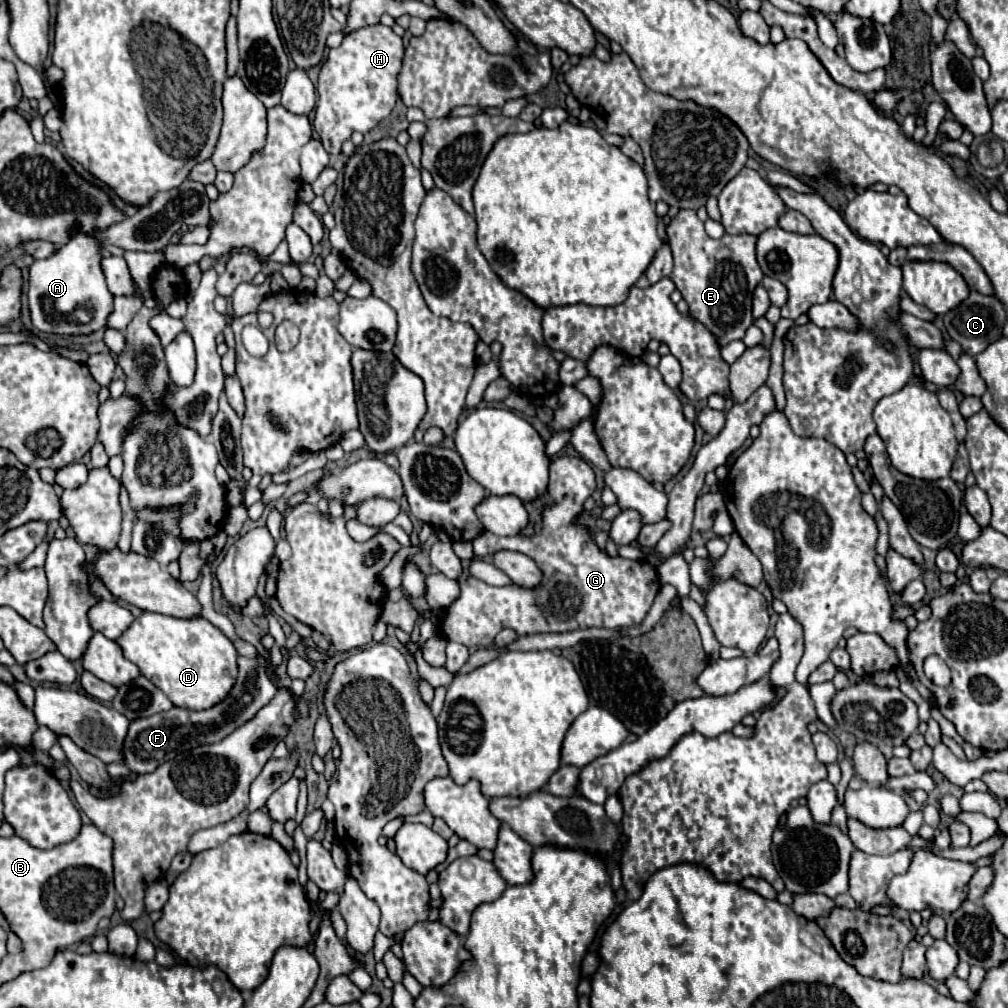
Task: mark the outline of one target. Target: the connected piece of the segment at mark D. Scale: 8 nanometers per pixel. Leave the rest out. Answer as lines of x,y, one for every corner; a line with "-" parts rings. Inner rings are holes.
143,612
117,640
125,658
139,666
165,696
179,708
207,710
223,702
237,680
237,650
221,630
205,618
169,618
165,614

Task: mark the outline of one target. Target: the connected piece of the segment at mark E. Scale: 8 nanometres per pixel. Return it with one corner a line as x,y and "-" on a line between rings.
679,210
667,228
667,236
675,262
669,278
687,300
691,316
703,322
715,334
719,344
743,340
745,330
753,324
753,290
763,278
755,258
757,236
723,234
719,240
713,240
705,234
703,222
693,210

